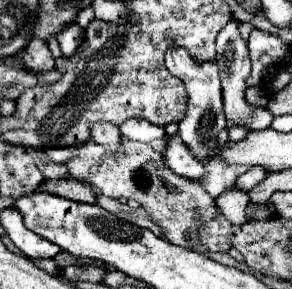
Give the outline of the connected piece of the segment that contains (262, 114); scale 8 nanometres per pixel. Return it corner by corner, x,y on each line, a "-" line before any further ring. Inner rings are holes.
230,18
230,22
218,32
216,38
216,64
220,68
220,78
222,78
222,96
224,96
224,110
226,110
226,118
228,118
228,128
232,124
240,124
246,126
248,130
262,130
268,128
272,122
272,114
266,108
258,108
246,102
244,98
244,90
246,90
246,78
250,74
250,56
248,56
248,46
240,36
240,22
236,18

